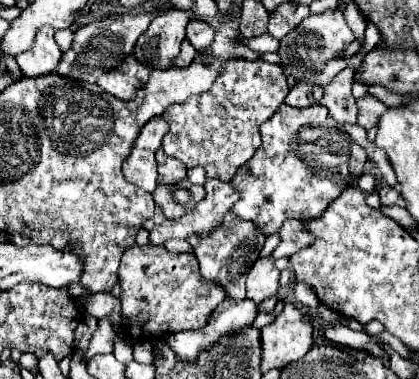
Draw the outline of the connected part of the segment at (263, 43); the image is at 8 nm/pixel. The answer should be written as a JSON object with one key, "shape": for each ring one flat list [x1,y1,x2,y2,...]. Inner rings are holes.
{"shape":[[268,33,250,39,243,38,242,35,239,35,238,40,250,49,260,53,276,53,280,44,277,39,273,38]]}

